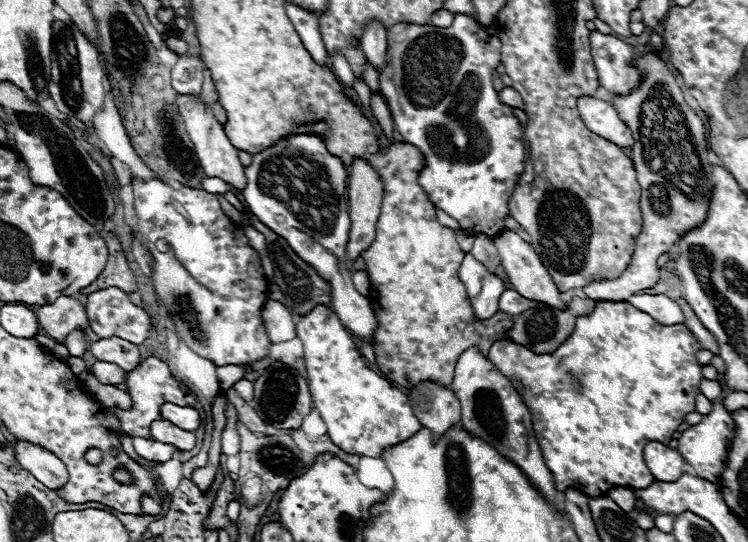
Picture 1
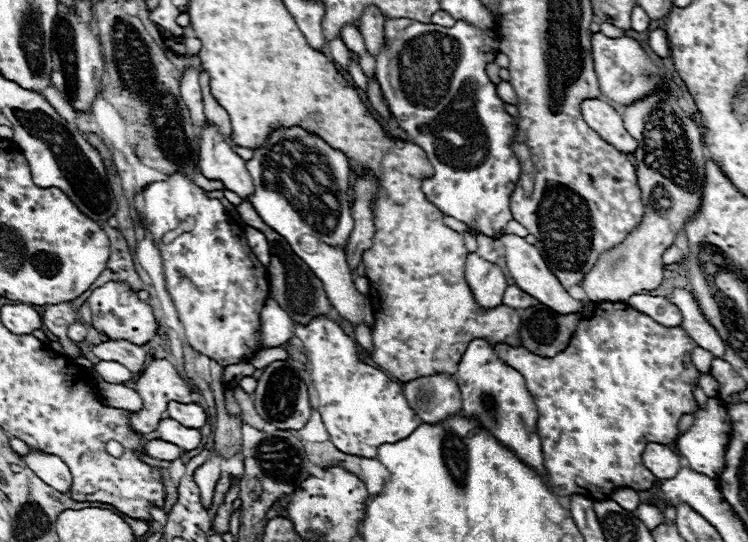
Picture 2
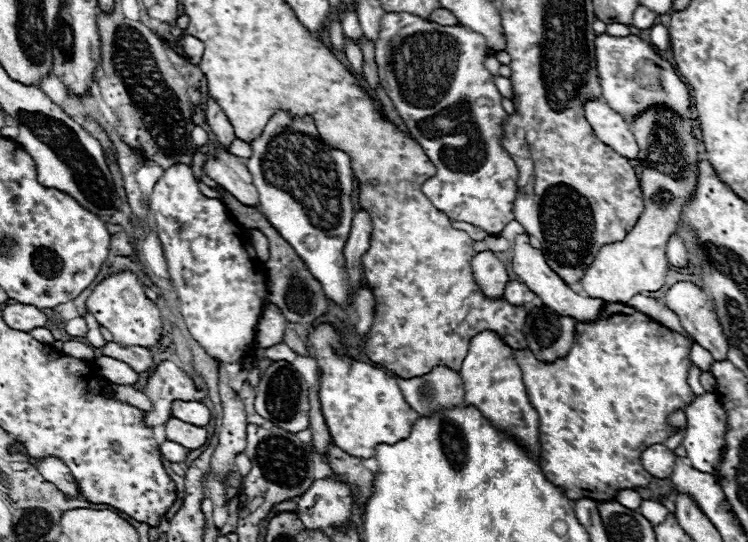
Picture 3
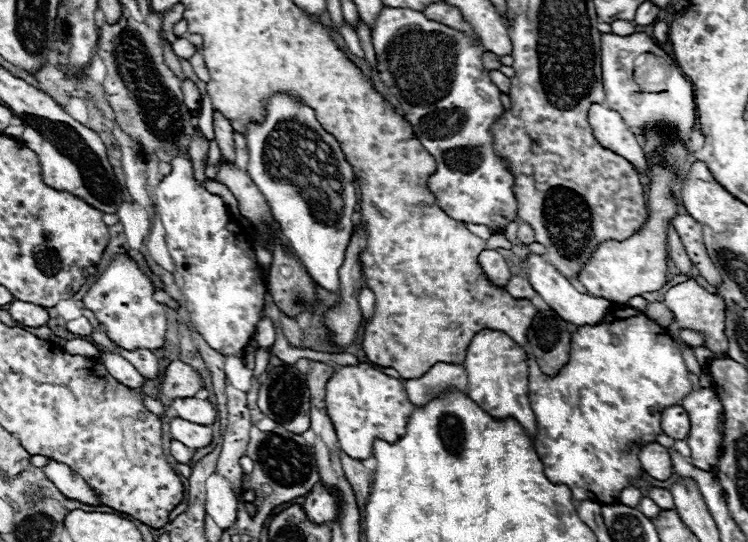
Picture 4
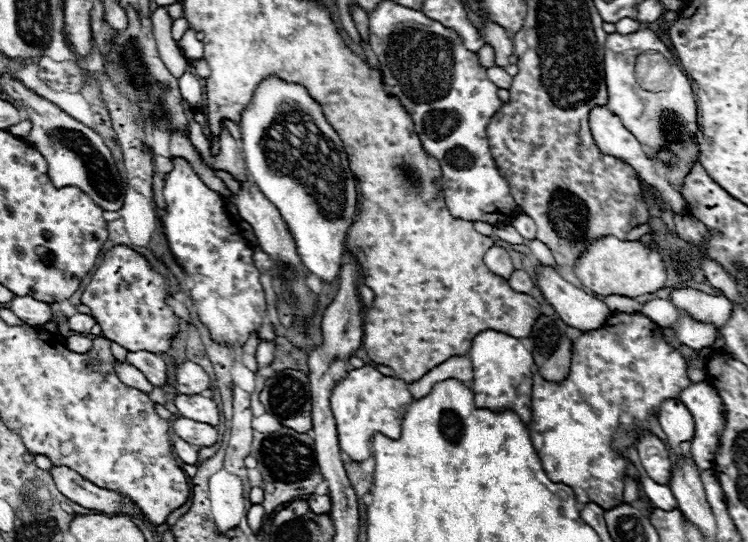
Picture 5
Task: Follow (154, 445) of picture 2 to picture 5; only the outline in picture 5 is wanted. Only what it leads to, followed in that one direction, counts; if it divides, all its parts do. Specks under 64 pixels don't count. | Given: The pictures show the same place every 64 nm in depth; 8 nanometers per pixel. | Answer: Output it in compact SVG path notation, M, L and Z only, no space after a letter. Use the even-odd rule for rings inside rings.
M174 440L174 452L176 452L176 456L184 462L184 464L196 464L198 462L198 450L200 448L196 448L196 446L190 446L190 444L186 444L184 440Z

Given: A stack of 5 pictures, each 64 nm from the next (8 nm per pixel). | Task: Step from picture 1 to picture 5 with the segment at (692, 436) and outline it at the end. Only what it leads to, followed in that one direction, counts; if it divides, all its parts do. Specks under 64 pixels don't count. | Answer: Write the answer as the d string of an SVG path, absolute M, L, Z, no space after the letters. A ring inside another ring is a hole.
M708 382L690 384L680 394L680 400L694 418L694 438L690 440L694 464L700 470L712 470L712 460L716 458L725 424L722 400Z

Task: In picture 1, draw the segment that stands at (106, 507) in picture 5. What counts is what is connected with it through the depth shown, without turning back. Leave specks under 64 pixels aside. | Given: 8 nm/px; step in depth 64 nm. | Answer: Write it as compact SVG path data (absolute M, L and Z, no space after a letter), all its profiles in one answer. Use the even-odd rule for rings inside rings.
M16 438L14 456L20 468L28 470L32 476L36 476L36 480L40 480L44 486L52 490L62 488L68 482L68 472L64 462L46 448L40 448L38 444Z

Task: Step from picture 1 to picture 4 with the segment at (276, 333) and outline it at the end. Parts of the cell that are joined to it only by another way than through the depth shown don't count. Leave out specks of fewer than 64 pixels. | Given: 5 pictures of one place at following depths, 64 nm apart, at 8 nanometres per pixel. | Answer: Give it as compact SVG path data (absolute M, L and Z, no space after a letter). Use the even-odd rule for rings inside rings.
M262 318L262 320L258 322L254 340L256 340L258 348L268 348L268 346L274 344L274 340L276 340L276 328L274 328L274 324L272 324L270 318Z

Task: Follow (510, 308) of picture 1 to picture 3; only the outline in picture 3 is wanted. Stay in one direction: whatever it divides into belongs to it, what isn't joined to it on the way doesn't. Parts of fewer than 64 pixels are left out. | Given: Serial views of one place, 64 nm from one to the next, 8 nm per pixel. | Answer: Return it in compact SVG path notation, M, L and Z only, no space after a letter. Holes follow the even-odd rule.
M514 280L514 282L510 282L510 284L506 286L504 298L506 298L510 304L524 304L524 306L528 306L528 304L536 298L536 294L530 292L522 282Z

